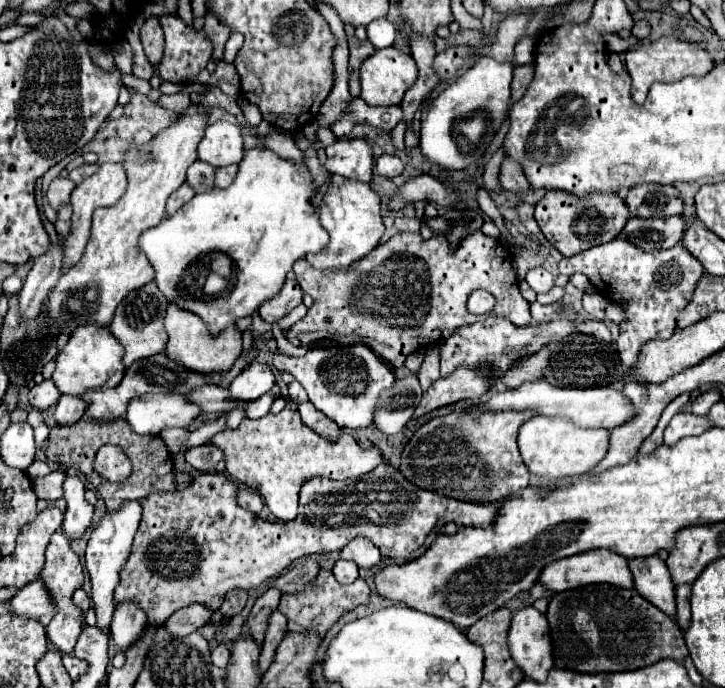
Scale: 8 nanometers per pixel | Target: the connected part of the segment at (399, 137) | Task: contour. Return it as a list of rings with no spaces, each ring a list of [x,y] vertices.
[[[402,119],[394,129],[392,129],[392,139],[398,151],[404,151],[404,133],[406,133],[406,121]]]

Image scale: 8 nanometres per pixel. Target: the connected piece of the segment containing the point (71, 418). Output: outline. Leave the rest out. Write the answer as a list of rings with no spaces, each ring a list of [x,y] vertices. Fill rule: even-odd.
[[[62,395],[54,407],[54,421],[56,425],[74,425],[84,415],[84,401],[80,397]]]

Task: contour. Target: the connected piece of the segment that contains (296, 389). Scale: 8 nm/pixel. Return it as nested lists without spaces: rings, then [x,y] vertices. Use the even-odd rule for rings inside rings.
[[[298,381],[290,383],[290,385],[288,385],[288,391],[290,391],[290,401],[294,401],[296,405],[308,401],[308,395],[304,393],[304,387],[302,387]]]

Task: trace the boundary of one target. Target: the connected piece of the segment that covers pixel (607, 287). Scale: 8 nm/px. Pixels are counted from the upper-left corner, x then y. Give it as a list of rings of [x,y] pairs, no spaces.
[[[614,239],[602,245],[596,245],[584,253],[578,253],[560,263],[562,275],[584,273],[590,283],[606,293],[614,303],[622,305],[626,311],[626,321],[620,325],[620,337],[616,341],[618,355],[622,365],[630,371],[636,361],[642,345],[652,339],[668,339],[676,329],[676,319],[682,309],[692,299],[698,279],[704,275],[704,267],[696,261],[680,243],[672,249],[644,253],[624,239]]]

